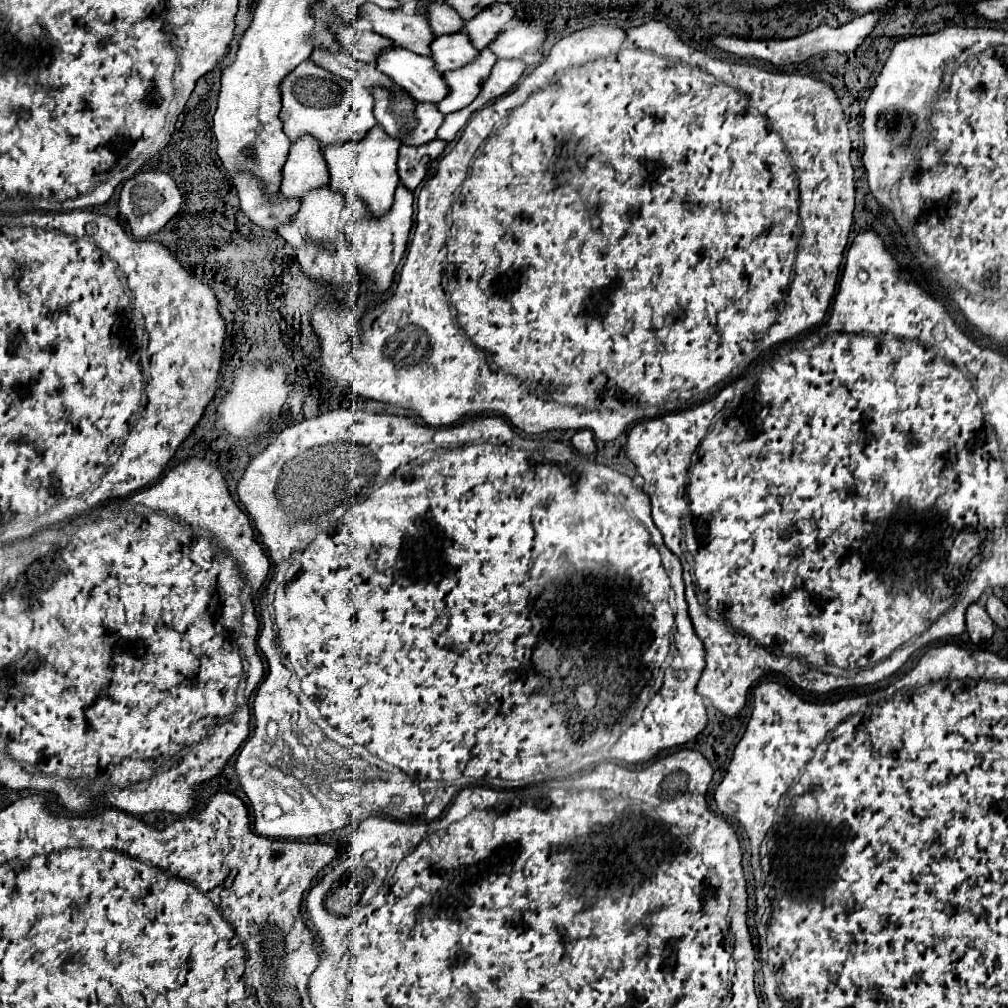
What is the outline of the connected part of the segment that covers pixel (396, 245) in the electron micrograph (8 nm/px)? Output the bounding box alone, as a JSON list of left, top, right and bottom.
[345,186,413,294]

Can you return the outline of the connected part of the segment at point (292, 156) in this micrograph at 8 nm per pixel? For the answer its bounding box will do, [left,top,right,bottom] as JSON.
[281,136,329,202]

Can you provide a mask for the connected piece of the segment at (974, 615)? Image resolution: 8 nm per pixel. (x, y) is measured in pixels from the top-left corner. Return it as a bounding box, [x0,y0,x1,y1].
[967,604,995,646]

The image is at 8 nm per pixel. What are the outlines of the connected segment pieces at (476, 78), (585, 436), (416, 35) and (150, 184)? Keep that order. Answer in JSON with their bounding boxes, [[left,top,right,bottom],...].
[[437,48,497,114],[573,430,597,454],[361,6,435,56],[119,172,181,240]]

